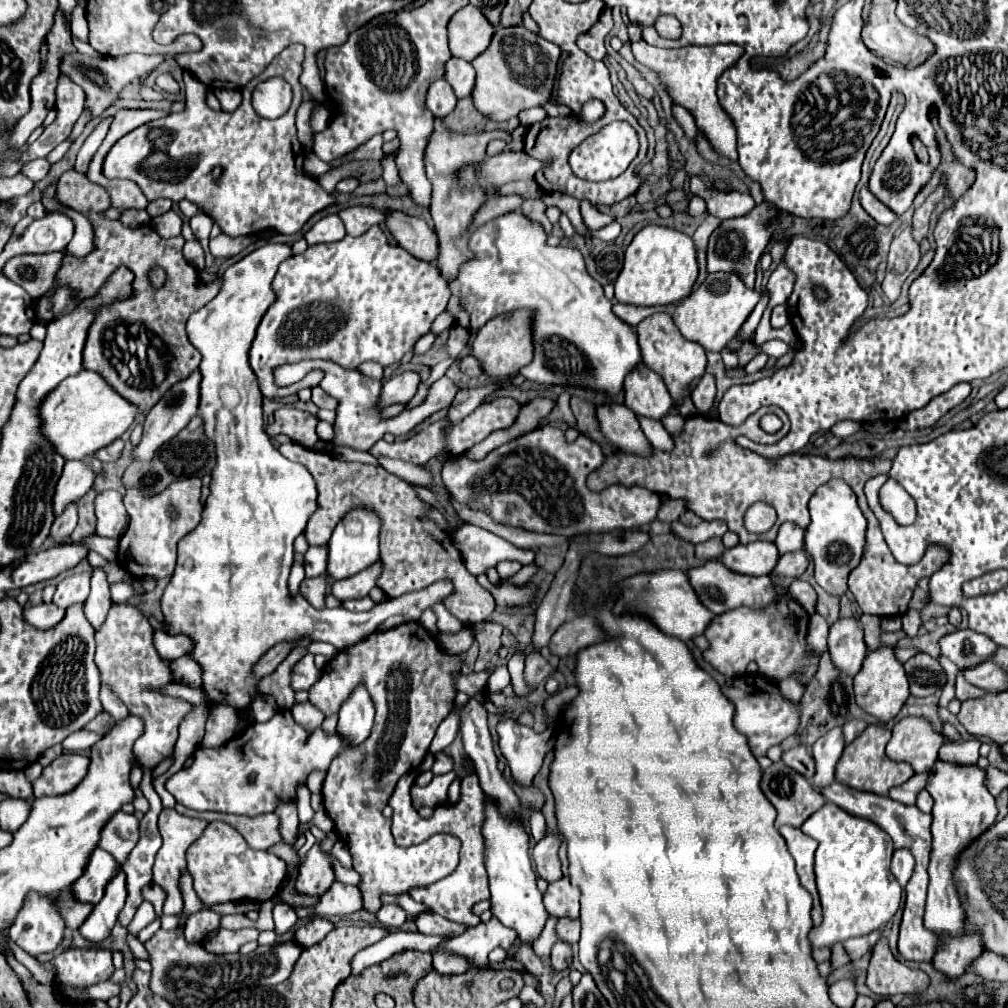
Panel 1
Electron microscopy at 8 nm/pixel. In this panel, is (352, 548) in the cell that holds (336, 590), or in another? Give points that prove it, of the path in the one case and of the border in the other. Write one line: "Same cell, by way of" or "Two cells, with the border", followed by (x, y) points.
Two cells, with the border (330, 582), (345, 580), (346, 578), (358, 575), (358, 572), (365, 571), (366, 568), (370, 567), (370, 564), (379, 559)

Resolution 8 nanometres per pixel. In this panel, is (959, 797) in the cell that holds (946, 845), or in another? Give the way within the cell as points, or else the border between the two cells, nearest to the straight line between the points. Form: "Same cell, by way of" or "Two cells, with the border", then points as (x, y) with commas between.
Same cell, by way of (950, 838)

